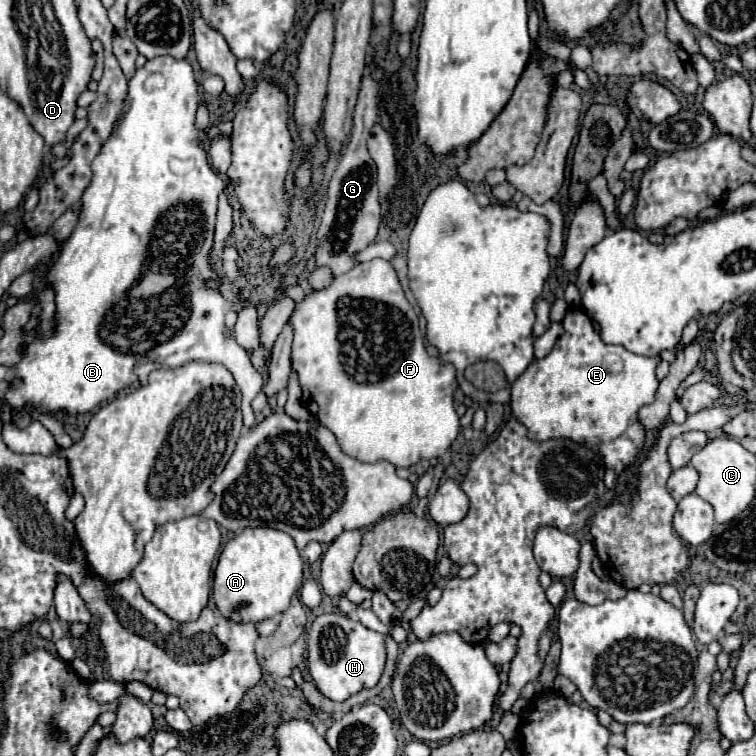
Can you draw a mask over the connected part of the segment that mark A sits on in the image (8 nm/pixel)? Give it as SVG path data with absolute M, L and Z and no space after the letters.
M249 527L227 541L219 557L219 565L215 569L213 597L223 617L231 621L239 621L239 623L249 623L249 621L257 623L277 613L283 613L289 607L293 593L301 587L301 577L303 577L303 559L293 539L287 533L281 533L279 529L271 529L271 527Z

